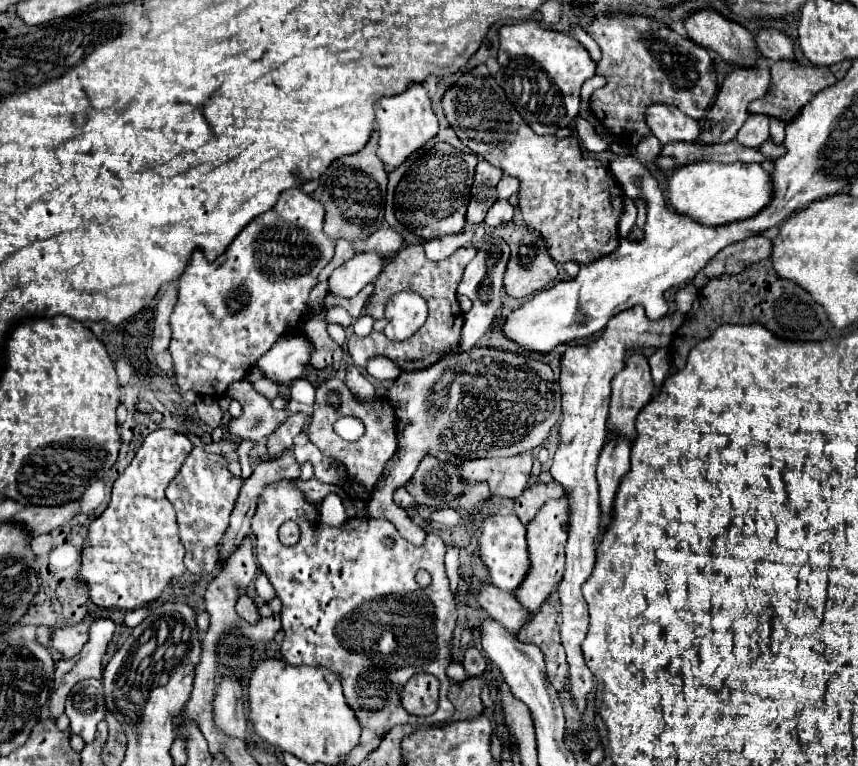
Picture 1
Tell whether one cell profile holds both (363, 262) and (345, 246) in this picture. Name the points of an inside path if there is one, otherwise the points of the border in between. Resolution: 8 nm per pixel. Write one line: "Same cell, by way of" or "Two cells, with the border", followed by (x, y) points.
Two cells, with the border (329, 282), (332, 273), (346, 263), (348, 259), (354, 257), (357, 252)

